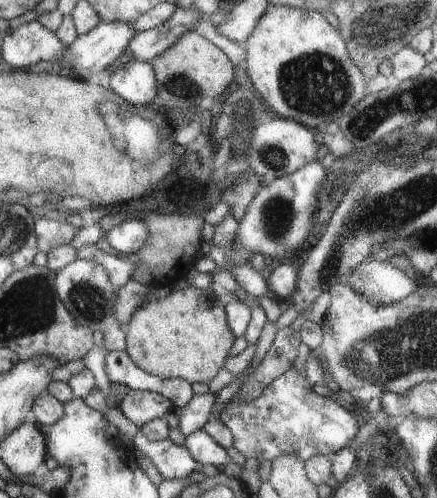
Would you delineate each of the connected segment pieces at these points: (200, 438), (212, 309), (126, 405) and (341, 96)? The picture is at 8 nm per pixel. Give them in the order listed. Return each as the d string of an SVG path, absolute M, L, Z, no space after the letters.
M202 429L191 432L182 446L196 462L203 465L216 467L230 461L226 450L216 444Z
M195 287L173 290L163 299L147 302L133 312L131 321L127 324L124 352L135 366L156 378L182 379L189 385L195 382L207 385L222 369L236 338L227 327L224 306L225 301L209 291L199 290Z
M128 389L119 404L121 414L139 429L145 422L165 417L172 405L159 394L150 391Z
M268 6L259 18L254 32L245 42L245 74L255 93L269 113L284 117L311 130L336 122L347 115L366 93L366 78L348 56L343 38L335 32L317 11L305 11L287 6Z

